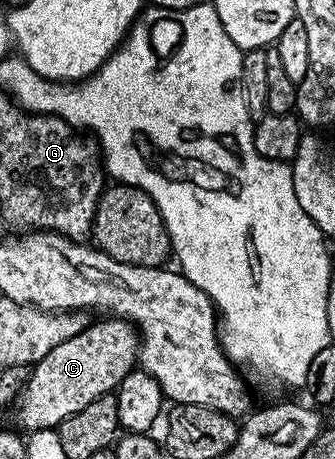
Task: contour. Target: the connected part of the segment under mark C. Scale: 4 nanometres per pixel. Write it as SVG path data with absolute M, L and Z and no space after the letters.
M113 315L107 321L95 320L60 347L52 347L44 359L30 370L30 378L16 402L18 421L26 431L57 430L58 424L76 411L84 411L92 399L114 393L118 384L135 368L140 348L140 334L131 322Z

